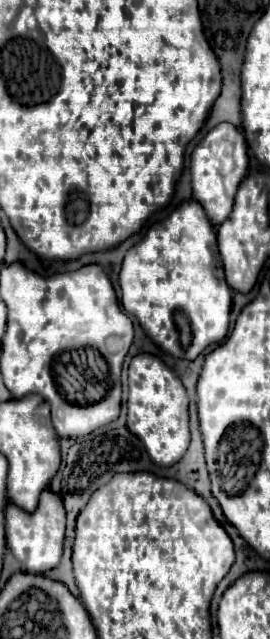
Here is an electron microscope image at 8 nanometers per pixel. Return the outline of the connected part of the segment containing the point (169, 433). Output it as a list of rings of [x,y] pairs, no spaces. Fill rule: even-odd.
[[[139,353],[129,363],[127,427],[137,435],[155,465],[171,467],[189,447],[189,399],[179,377],[155,355]]]

